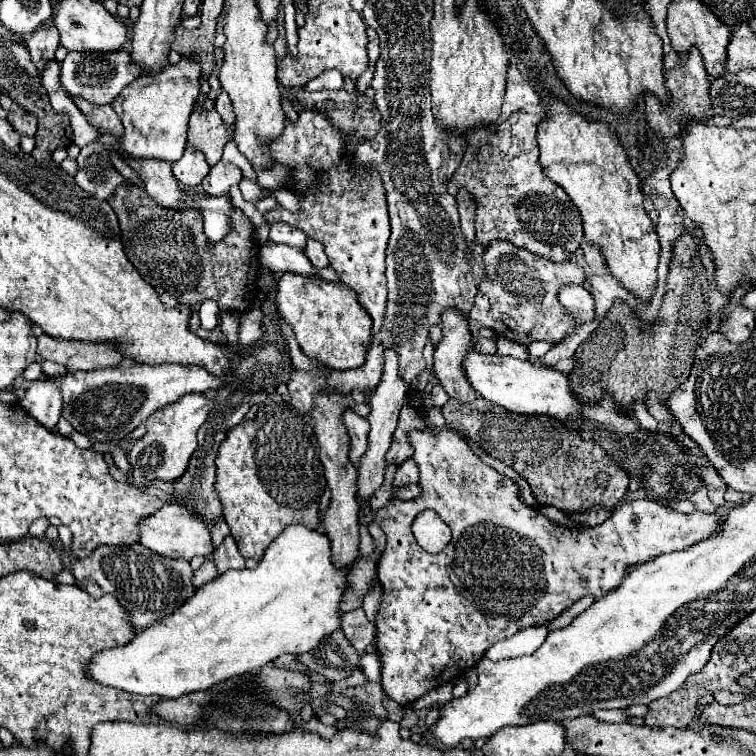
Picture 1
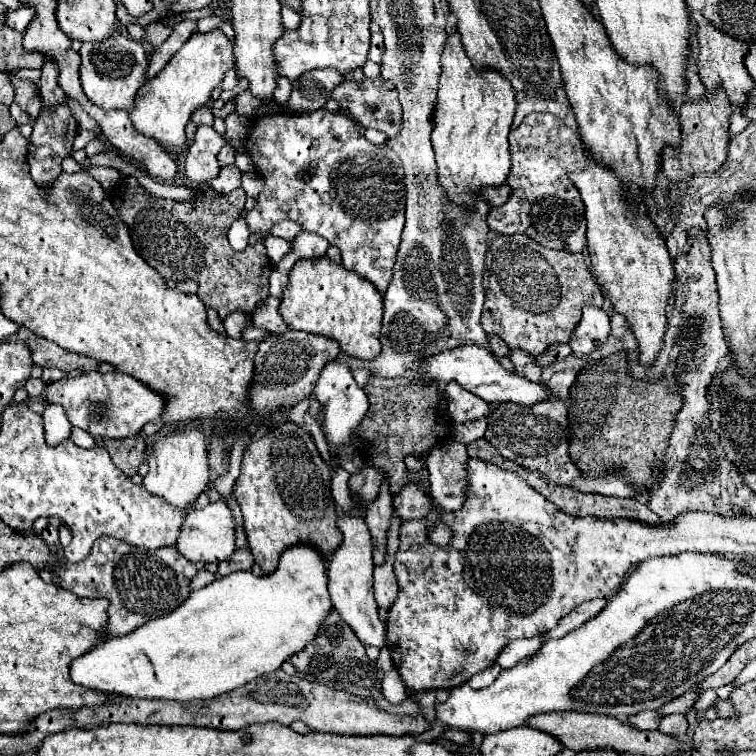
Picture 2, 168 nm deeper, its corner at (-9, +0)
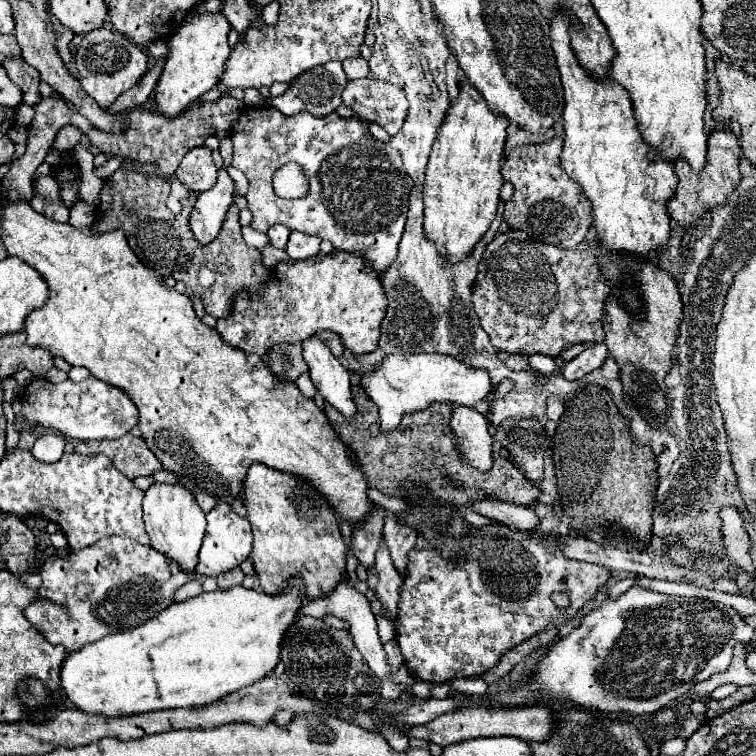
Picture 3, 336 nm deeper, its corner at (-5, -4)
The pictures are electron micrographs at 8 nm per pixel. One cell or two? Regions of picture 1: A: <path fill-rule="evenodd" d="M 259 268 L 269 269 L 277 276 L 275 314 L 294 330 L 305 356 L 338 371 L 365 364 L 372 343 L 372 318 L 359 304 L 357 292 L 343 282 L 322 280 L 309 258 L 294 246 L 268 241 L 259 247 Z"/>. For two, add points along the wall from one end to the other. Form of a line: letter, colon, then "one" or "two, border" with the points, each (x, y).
A: two, border (316, 275), (310, 276), (292, 271), (284, 271), (277, 276)

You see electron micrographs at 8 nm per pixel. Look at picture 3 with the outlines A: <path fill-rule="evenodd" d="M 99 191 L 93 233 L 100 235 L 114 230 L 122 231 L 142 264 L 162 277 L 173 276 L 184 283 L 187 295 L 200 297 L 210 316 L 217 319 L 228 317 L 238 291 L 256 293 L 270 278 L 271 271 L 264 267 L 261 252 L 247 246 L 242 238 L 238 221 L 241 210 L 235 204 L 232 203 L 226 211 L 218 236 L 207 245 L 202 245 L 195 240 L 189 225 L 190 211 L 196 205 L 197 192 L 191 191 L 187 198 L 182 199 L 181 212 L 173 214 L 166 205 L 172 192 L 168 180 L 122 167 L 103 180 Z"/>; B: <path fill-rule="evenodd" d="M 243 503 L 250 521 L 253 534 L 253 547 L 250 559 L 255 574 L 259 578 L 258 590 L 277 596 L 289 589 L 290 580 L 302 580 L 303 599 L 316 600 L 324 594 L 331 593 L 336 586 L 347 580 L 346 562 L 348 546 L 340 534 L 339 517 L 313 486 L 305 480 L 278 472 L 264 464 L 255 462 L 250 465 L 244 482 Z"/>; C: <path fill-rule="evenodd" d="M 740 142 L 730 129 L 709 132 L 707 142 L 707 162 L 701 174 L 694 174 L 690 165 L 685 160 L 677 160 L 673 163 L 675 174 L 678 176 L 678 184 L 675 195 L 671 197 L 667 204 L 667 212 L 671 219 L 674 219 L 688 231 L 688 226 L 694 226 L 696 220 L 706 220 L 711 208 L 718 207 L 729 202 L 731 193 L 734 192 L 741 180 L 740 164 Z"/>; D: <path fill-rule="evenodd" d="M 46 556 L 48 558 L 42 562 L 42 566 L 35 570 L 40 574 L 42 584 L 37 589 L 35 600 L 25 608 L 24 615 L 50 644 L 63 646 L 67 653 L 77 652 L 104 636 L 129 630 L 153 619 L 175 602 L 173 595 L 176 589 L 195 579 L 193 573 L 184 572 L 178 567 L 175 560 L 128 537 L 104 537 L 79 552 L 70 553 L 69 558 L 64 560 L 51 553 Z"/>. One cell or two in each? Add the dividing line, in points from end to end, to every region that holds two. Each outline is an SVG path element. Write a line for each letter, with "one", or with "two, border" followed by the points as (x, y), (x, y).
A: one
B: one
C: one
D: one

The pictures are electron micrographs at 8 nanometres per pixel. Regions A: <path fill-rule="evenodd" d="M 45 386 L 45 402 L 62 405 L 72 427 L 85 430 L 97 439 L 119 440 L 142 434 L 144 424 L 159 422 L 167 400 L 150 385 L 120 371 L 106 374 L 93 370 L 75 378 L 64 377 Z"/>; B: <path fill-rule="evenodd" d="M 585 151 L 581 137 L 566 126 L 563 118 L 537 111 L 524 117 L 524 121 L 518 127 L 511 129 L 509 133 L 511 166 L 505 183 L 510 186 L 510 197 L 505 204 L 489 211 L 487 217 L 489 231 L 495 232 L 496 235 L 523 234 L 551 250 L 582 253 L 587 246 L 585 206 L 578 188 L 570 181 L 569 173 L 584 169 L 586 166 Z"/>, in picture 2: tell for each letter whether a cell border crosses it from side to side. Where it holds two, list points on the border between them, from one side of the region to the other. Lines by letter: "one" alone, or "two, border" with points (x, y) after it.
A: one
B: one

